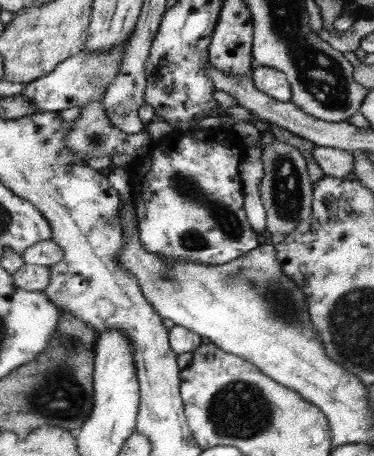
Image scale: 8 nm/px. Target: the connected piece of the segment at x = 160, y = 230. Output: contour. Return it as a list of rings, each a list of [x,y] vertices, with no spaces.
[[[197,128],[196,134],[182,134],[175,130],[171,135],[166,135],[158,141],[152,140],[150,145],[150,153],[146,158],[132,160],[130,166],[131,184],[132,184],[132,201],[136,209],[137,229],[139,233],[139,241],[144,249],[148,249],[150,253],[160,253],[162,257],[168,257],[172,261],[190,261],[190,263],[204,263],[204,265],[222,265],[228,261],[238,259],[244,253],[256,249],[260,246],[258,243],[259,233],[251,229],[244,209],[244,191],[242,187],[242,180],[239,175],[239,166],[241,159],[241,146],[233,137],[232,133],[227,129],[201,129]]]

